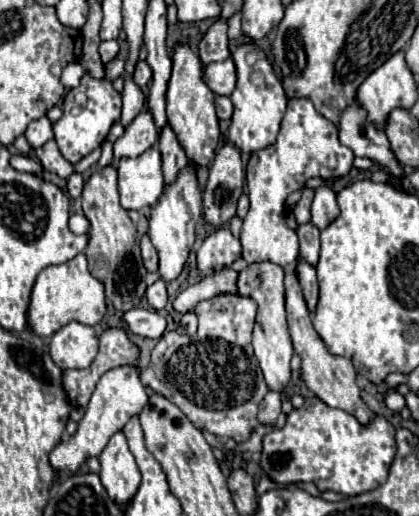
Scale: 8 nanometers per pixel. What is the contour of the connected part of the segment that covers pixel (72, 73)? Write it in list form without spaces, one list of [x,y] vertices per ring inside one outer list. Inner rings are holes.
[[[71,62],[63,68],[61,74],[61,84],[65,88],[75,88],[75,84],[79,84],[79,76],[81,76],[81,66],[77,62]]]

